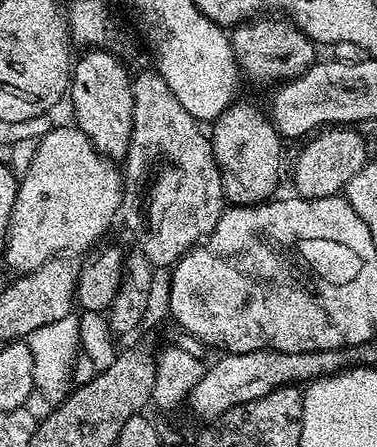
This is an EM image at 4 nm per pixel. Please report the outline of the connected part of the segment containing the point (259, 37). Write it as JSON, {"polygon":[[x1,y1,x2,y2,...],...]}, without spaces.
{"polygon":[[256,17,251,21,241,22,231,32,230,38,232,52,236,54,241,72,260,83,279,85,289,79,299,79,318,62,317,44,287,17]]}

